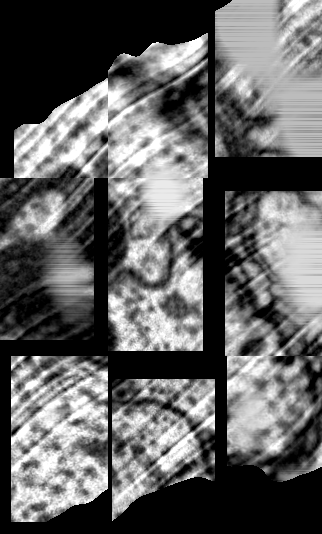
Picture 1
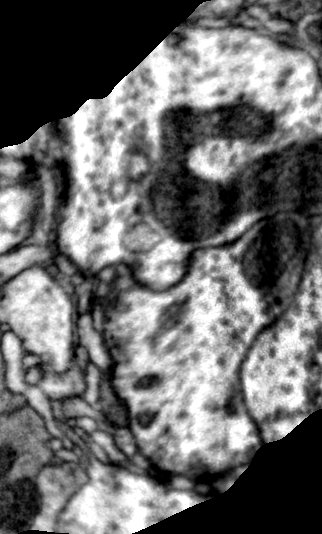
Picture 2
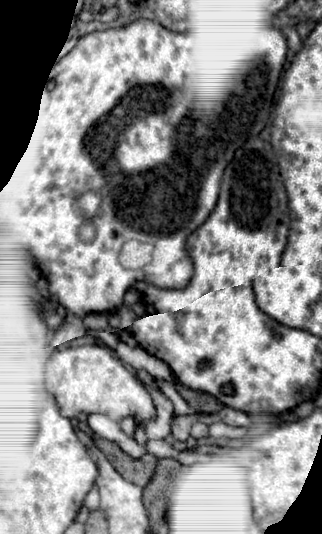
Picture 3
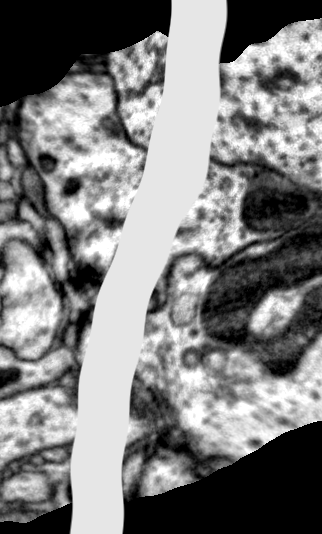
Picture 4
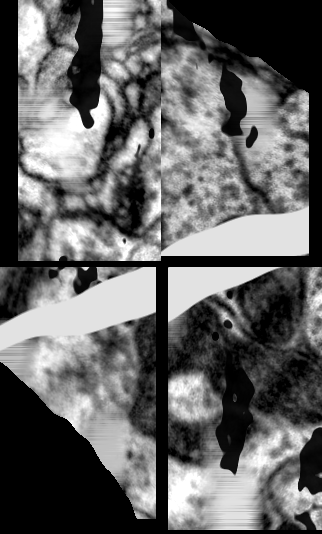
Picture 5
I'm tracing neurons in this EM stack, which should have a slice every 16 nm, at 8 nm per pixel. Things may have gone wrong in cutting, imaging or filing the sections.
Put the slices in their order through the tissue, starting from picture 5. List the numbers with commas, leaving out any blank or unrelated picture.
5, 4, 3, 2, 1

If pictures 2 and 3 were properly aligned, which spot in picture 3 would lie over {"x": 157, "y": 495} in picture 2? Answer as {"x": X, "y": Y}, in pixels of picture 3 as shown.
{"x": 299, "y": 433}

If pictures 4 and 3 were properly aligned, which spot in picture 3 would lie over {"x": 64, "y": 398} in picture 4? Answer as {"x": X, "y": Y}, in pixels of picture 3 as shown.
{"x": 35, "y": 319}

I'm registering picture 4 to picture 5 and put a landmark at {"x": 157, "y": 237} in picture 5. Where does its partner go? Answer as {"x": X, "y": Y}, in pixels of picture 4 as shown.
{"x": 178, "y": 289}

